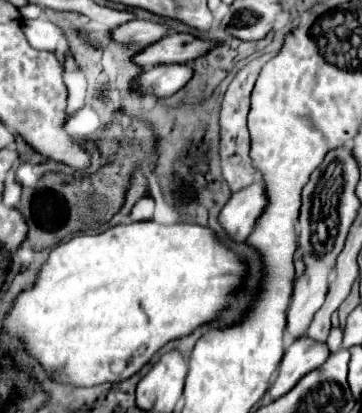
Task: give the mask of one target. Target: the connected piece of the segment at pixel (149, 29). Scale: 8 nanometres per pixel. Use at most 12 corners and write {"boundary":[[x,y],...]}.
{"boundary":[[131,20],[113,32],[113,40],[135,46],[155,44],[169,26]]}

